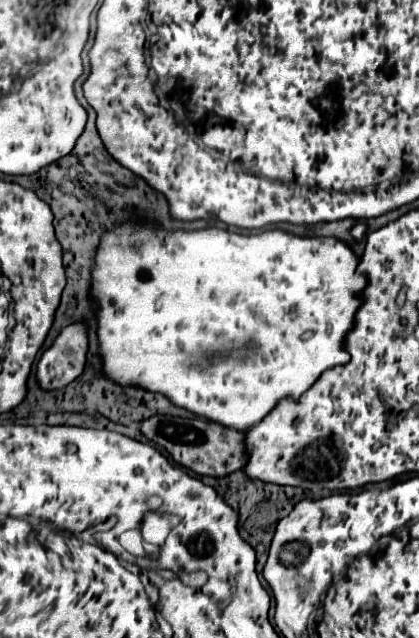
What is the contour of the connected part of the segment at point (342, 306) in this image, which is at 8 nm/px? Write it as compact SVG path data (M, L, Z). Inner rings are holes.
M131 218L127 222L115 224L99 240L99 248L95 250L95 266L91 268L91 288L89 288L89 300L95 304L101 372L115 384L163 394L171 404L185 408L201 418L207 418L227 428L235 428L237 432L247 432L251 426L261 422L281 400L291 398L297 402L299 396L305 390L309 390L325 370L347 364L351 360L351 356L345 350L345 338L355 324L355 314L363 304L361 292L367 286L367 276L359 272L357 266L359 266L357 254L349 248L349 244L345 244L335 236L307 238L307 236L289 234L279 228L265 230L259 234L249 234L249 236L219 230L215 226L207 226L199 230L167 230L163 224L157 224L157 222L151 224L151 220L143 220L143 218ZM249 308L259 308L259 320L249 320ZM179 322L185 322L185 328L179 328ZM217 324L219 326L223 324L225 330L213 332L215 330L213 326Z

